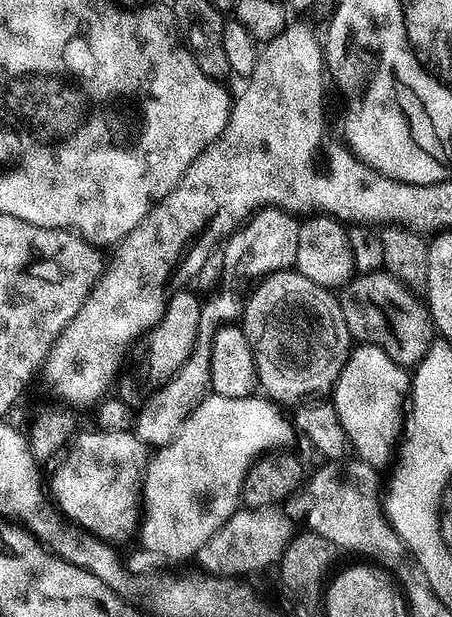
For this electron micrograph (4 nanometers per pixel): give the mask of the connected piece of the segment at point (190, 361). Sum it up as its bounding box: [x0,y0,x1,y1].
[134,287,245,449]

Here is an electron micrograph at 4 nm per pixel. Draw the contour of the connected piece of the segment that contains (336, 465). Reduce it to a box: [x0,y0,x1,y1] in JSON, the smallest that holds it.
[287,462,402,561]

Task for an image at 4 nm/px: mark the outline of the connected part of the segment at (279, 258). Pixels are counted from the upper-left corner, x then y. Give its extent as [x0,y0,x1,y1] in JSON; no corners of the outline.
[223,208,300,282]

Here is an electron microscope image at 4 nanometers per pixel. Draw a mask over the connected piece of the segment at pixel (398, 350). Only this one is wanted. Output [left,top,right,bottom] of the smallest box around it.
[339,270,434,366]

